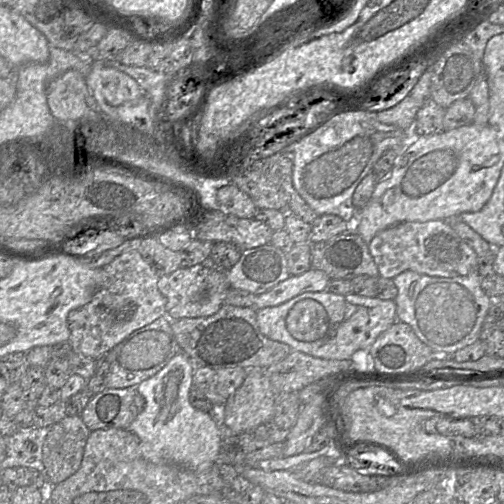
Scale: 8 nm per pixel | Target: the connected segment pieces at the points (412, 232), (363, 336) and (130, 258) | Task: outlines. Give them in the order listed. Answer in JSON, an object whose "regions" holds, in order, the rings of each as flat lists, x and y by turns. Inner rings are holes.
{"regions":[[[444,220,404,222,379,232,368,243,379,276,393,279,405,271,432,277,457,277,477,273,478,255]],[[328,291,306,292,281,305,257,311,257,323,264,336,287,344,294,351,323,359,350,359,355,351,369,348,396,321,396,304,392,300]],[[136,249,118,255,103,268,106,286,100,288,89,303,70,311,67,317,70,330,68,343,74,354,94,360,134,331,166,314,167,299,157,287,160,276]]]}

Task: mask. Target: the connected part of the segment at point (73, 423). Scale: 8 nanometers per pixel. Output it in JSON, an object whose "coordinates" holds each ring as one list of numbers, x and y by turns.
{"coordinates":[[67,415,48,427,42,460,49,484,59,484,79,470,90,432,80,416]]}

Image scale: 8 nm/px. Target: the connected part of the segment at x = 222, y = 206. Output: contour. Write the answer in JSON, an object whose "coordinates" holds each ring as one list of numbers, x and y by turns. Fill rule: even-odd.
{"coordinates":[[223,181,217,192,219,210,238,218,252,219,258,208,245,192,230,182]]}

